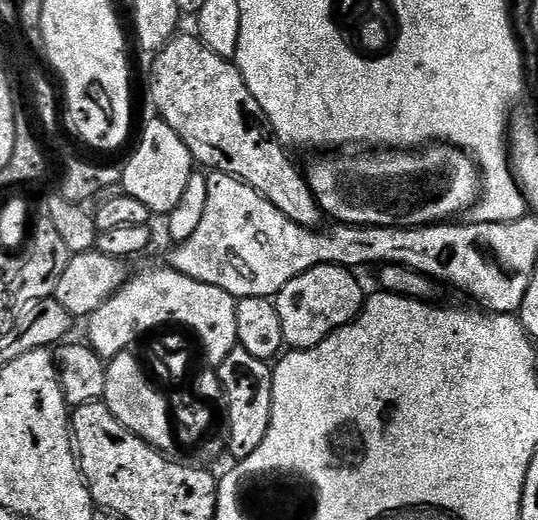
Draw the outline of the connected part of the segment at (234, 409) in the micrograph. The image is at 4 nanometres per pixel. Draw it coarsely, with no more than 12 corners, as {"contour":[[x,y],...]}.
{"contour":[[239,348],[218,367],[226,450],[248,458],[270,428],[269,363]]}

